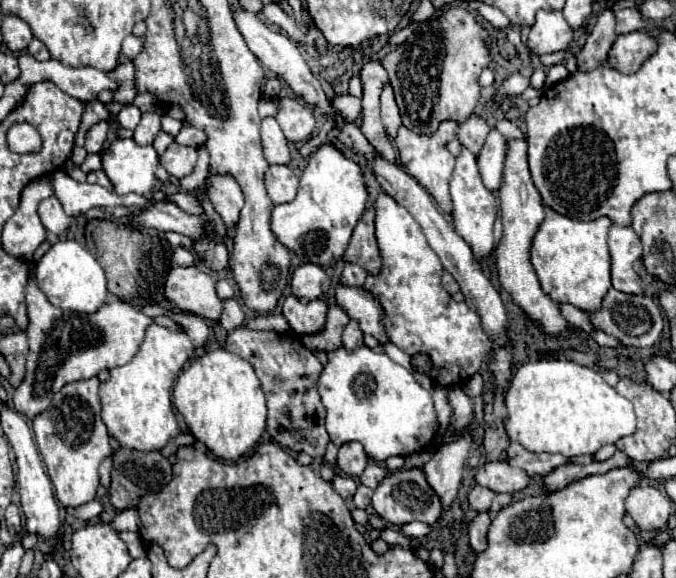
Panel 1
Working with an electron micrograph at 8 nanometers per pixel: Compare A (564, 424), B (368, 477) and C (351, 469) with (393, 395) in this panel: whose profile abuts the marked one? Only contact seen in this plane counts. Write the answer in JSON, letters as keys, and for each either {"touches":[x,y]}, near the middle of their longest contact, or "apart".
{"A":"apart","B":{"touches":[376,462]},"C":{"touches":[360,444]}}

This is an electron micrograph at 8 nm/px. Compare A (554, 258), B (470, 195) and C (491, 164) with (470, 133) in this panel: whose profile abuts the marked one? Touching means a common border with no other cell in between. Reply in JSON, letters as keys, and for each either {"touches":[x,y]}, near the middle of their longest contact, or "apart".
{"A":"apart","B":{"touches":[469,149]},"C":{"touches":[484,142]}}

